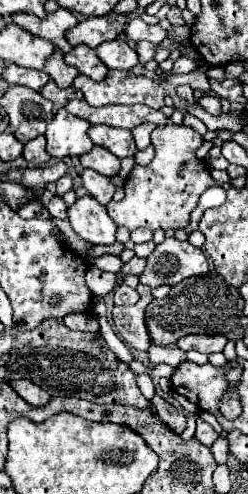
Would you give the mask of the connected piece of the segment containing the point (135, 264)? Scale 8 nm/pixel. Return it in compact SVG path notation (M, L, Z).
M134 256L128 264L124 264L124 266L122 266L120 278L122 278L124 274L136 274L136 276L138 276L144 268L146 268L146 258L138 258L138 256Z

